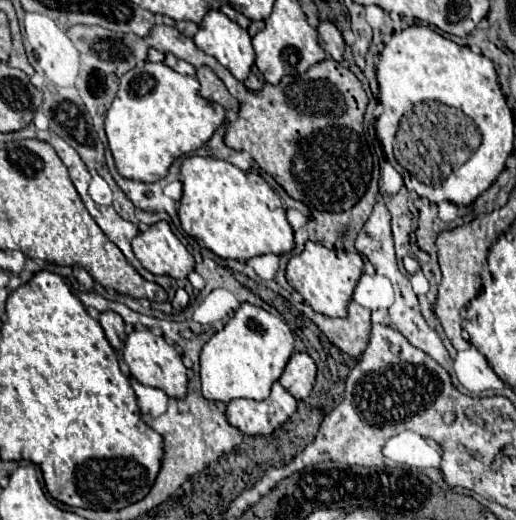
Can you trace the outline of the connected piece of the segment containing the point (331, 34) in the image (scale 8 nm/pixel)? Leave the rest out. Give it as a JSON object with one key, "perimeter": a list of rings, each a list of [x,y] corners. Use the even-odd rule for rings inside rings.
{"perimeter":[[[320,22],[318,34],[320,34],[320,46],[328,52],[328,56],[336,62],[342,62],[342,54],[346,50],[346,44],[344,44],[340,30],[332,22]]]}

